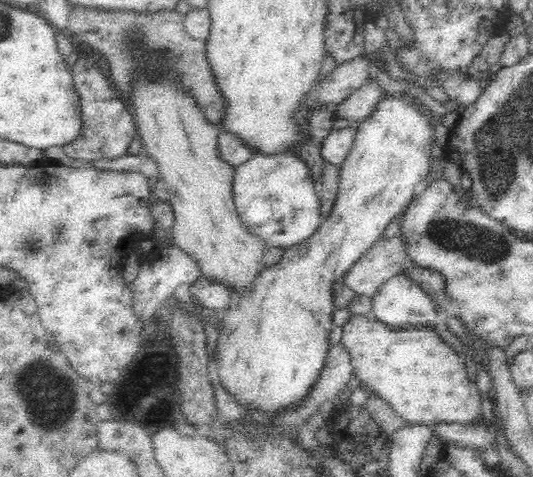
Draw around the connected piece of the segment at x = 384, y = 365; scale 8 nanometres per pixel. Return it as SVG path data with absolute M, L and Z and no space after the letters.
M352 315L343 325L342 343L351 354L352 367L357 372L361 386L367 391L371 389L377 392L403 420L428 425L434 422L454 421L464 425L482 422L484 395L478 390L478 382L470 380L476 376L468 376L466 360L450 344L446 344L446 340L442 340L438 330L444 328L434 325L390 327L388 323L372 316Z

